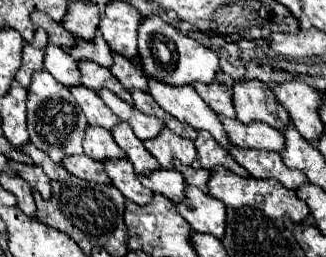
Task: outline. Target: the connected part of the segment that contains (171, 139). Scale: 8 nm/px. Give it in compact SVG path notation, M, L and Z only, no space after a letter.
M163 129L159 137L145 141L147 151L159 161L163 169L173 169L173 159L179 159L183 165L191 165L197 159L195 143L175 135L171 129Z

